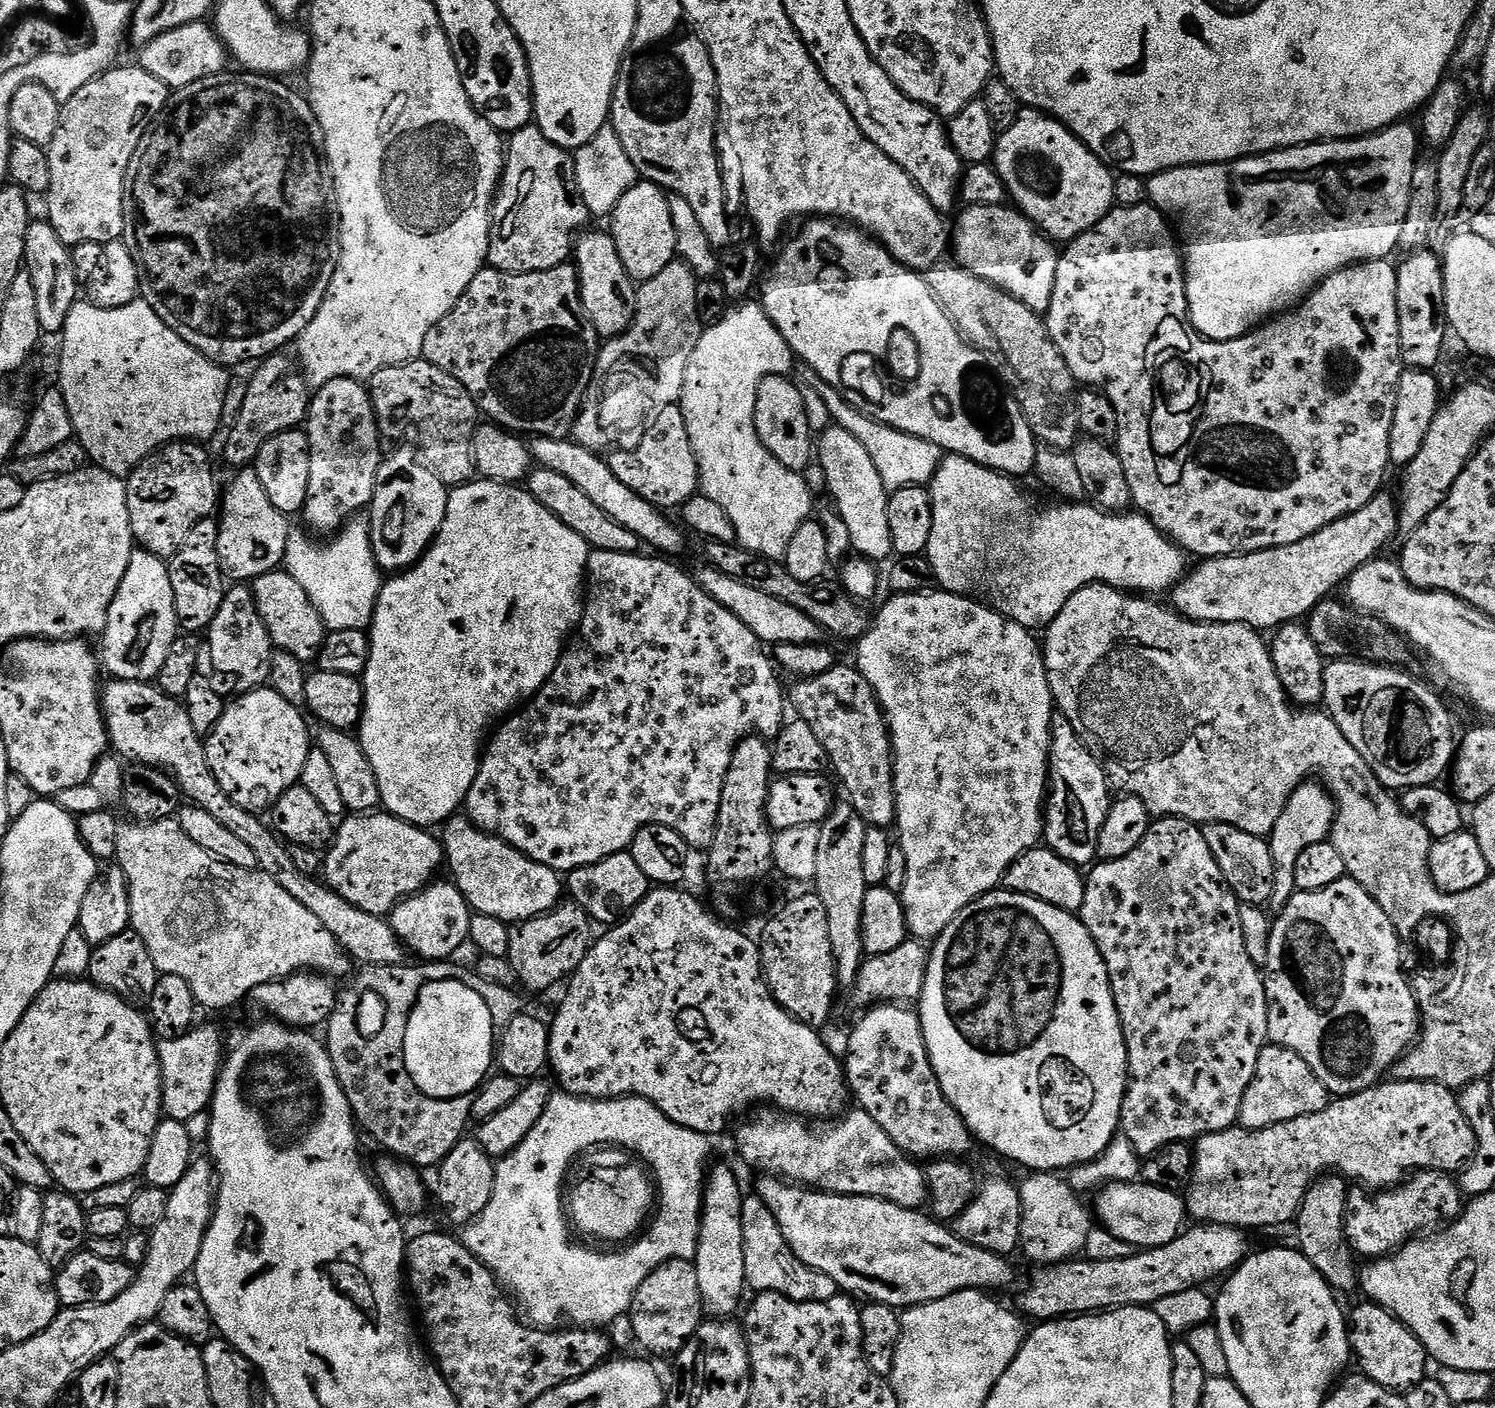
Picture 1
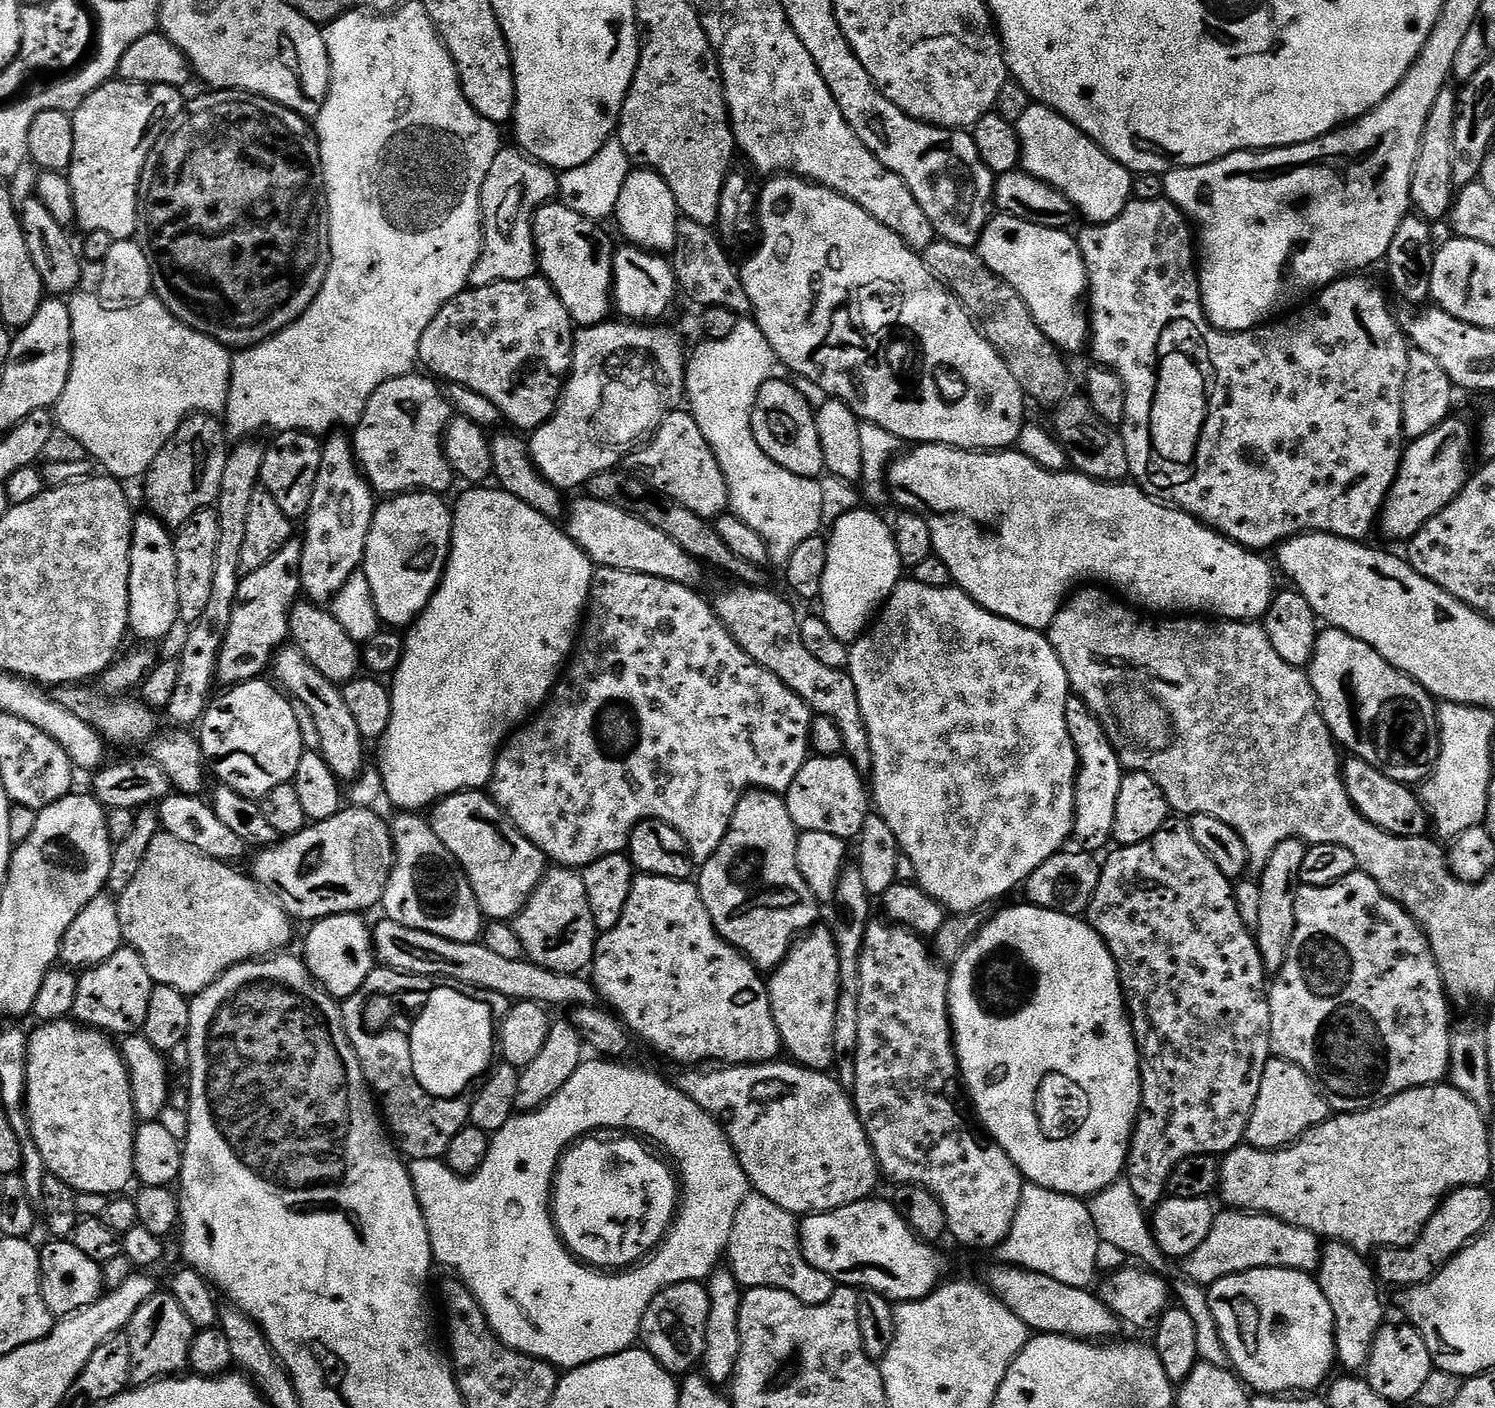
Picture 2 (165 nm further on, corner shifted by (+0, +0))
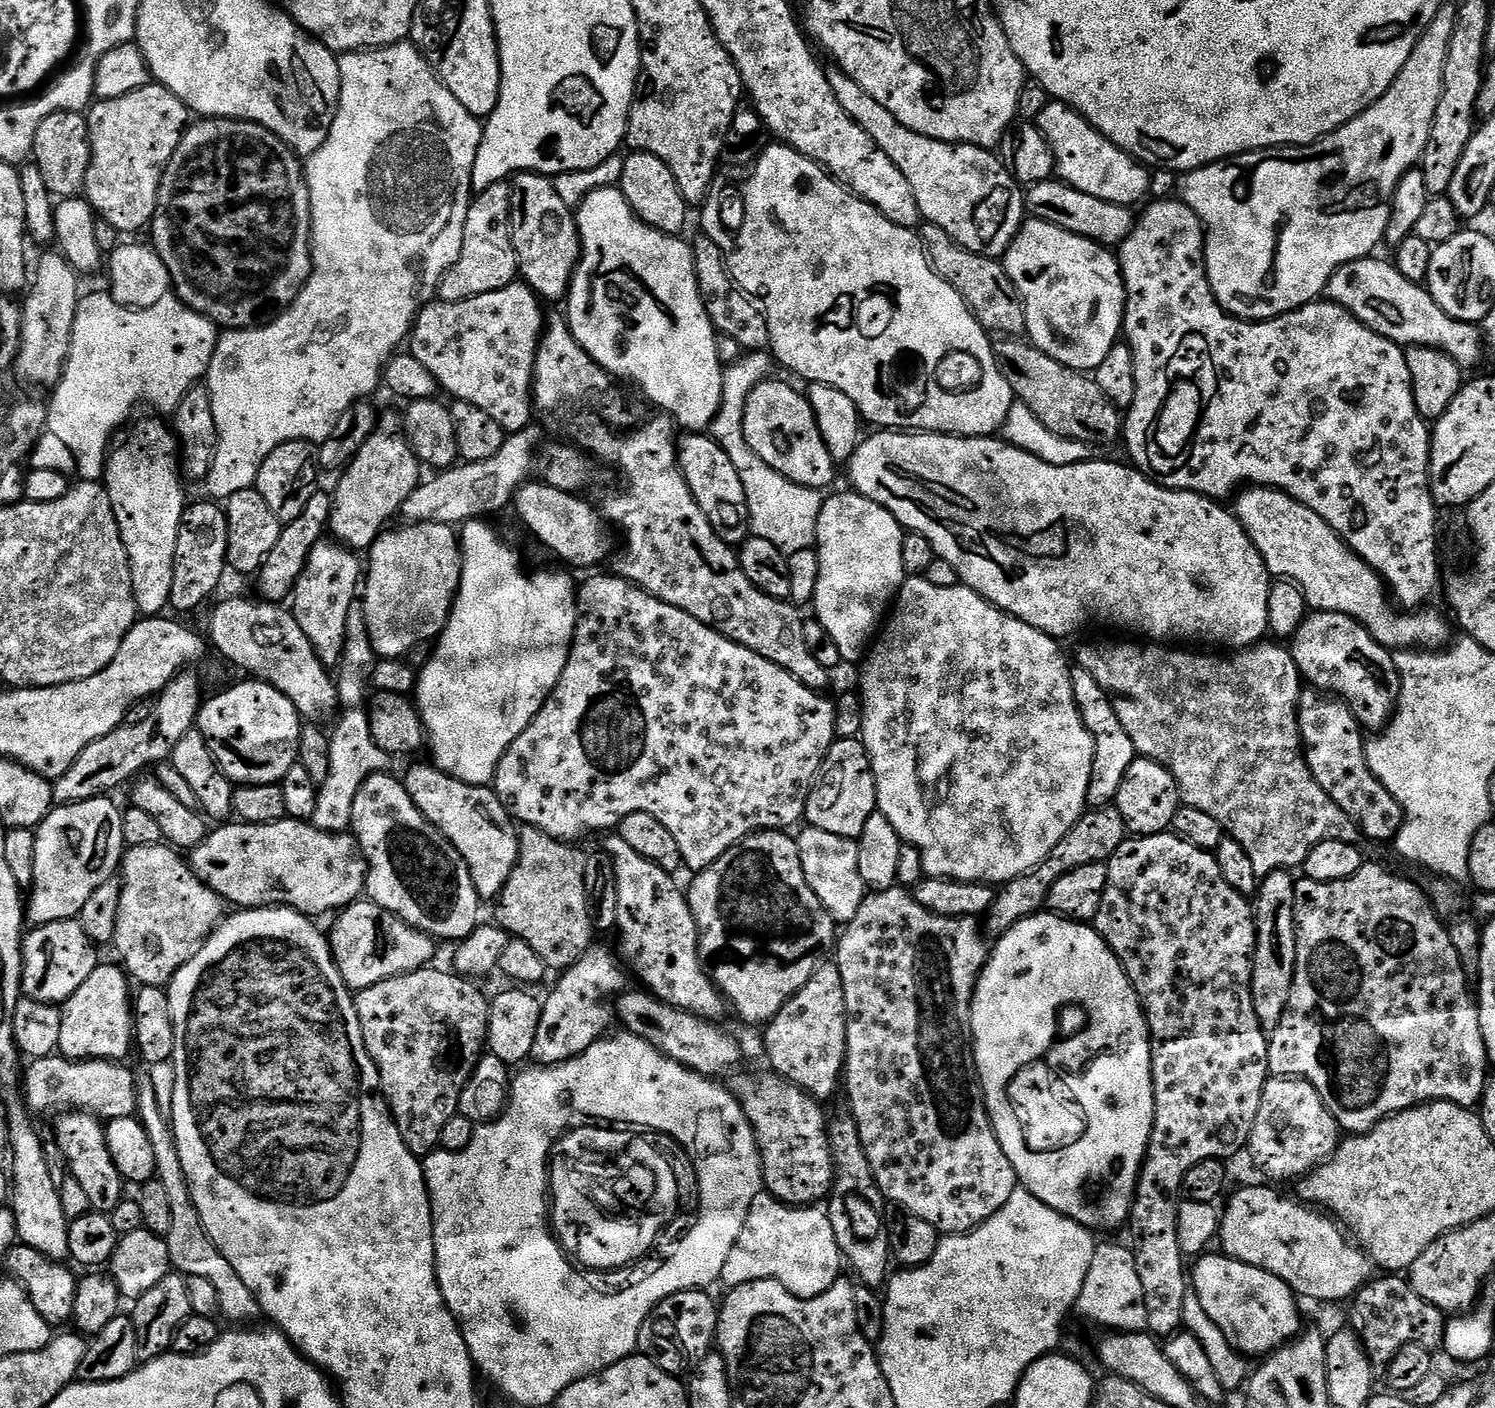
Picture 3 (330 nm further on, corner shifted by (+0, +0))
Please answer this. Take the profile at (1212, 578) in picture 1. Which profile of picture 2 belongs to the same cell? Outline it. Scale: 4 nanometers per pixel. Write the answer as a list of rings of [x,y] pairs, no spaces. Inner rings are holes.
[[[1456,419],[1445,420],[1442,426],[1405,447],[1404,459],[1400,461],[1396,480],[1384,500],[1378,521],[1379,531],[1384,531],[1390,539],[1411,541],[1434,514],[1446,510],[1464,489],[1470,475],[1468,451],[1474,448],[1474,428],[1466,421]]]

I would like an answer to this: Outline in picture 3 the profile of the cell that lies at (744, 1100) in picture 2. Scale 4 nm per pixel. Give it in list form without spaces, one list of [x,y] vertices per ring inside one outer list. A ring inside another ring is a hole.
[[[740,1076],[731,1077],[730,1091],[742,1106],[746,1118],[756,1135],[760,1161],[764,1167],[764,1186],[767,1195],[781,1200],[789,1206],[816,1206],[831,1193],[834,1179],[832,1167],[832,1146],[828,1141],[829,1121],[824,1120],[821,1101],[815,1100],[811,1094],[804,1092],[794,1084],[788,1083],[781,1076]]]

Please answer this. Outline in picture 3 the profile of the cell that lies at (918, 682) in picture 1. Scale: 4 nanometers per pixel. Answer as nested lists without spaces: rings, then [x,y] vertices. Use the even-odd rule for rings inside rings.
[[[923,576],[907,577],[904,583],[900,585],[898,595],[894,601],[894,607],[891,609],[890,615],[887,617],[878,639],[871,645],[866,659],[859,669],[861,672],[860,685],[858,685],[858,688],[864,697],[864,730],[862,739],[864,748],[868,751],[868,756],[872,760],[872,769],[874,770],[874,778],[876,779],[877,809],[883,816],[890,818],[890,826],[894,826],[894,830],[898,830],[898,834],[903,843],[914,846],[920,851],[925,876],[946,878],[947,880],[961,880],[967,884],[1007,885],[1009,880],[1016,880],[1019,876],[1026,876],[1029,872],[1033,872],[1039,864],[1044,863],[1044,861],[1052,855],[1054,846],[1058,846],[1058,842],[1062,842],[1062,838],[1066,838],[1066,834],[1080,821],[1081,816],[1084,815],[1086,809],[1089,807],[1088,787],[1090,786],[1090,776],[1094,770],[1094,737],[1090,734],[1090,730],[1086,730],[1086,726],[1078,714],[1078,706],[1074,702],[1074,686],[1072,685],[1070,660],[1068,664],[1067,658],[1064,657],[1063,650],[1056,644],[1059,643],[1057,643],[1053,637],[1047,636],[1042,630],[1038,630],[1018,618],[1014,618],[1009,612],[1004,612],[1002,609],[996,608],[989,600],[983,600],[977,592],[969,588],[963,586],[954,588],[950,586],[934,586],[929,580],[925,580]]]

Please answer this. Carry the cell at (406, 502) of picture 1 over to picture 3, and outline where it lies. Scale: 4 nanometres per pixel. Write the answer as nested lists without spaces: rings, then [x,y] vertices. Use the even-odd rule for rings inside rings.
[[[411,522],[403,525],[405,528],[385,530],[380,533],[379,538],[372,543],[370,551],[366,556],[366,575],[362,580],[362,603],[366,614],[366,630],[370,634],[370,642],[377,657],[385,660],[398,660],[407,657],[408,652],[419,643],[435,641],[440,633],[444,631],[448,615],[452,612],[452,604],[456,600],[456,591],[460,589],[460,542],[458,532],[451,524],[413,524]]]

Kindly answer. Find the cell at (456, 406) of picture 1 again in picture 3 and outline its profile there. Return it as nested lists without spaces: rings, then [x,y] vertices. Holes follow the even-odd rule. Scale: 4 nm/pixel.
[[[385,411],[376,424],[376,432],[366,438],[355,458],[339,473],[340,481],[332,497],[331,535],[346,548],[371,549],[372,543],[385,531],[384,523],[399,513],[406,498],[421,484],[420,471],[422,465],[410,446],[401,413]]]

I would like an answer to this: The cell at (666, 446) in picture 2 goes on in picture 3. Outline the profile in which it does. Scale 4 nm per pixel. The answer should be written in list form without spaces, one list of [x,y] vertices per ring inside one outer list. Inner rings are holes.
[[[688,432],[678,440],[680,453],[680,469],[694,494],[698,506],[702,506],[702,514],[710,518],[710,526],[714,526],[726,543],[739,546],[748,539],[752,523],[750,506],[746,502],[746,486],[742,486],[742,478],[730,462],[730,454],[722,450],[722,446],[711,435],[704,432]]]

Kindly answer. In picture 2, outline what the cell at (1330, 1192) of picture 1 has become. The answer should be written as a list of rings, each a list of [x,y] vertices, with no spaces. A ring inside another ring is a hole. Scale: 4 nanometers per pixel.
[[[1337,1240],[1327,1241],[1320,1249],[1320,1267],[1318,1279],[1322,1294],[1326,1294],[1326,1302],[1330,1302],[1330,1310],[1334,1310],[1334,1342],[1336,1343],[1336,1358],[1339,1367],[1348,1374],[1360,1374],[1368,1367],[1370,1350],[1374,1346],[1374,1338],[1381,1324],[1385,1323],[1384,1304],[1380,1301],[1382,1285],[1376,1279],[1376,1270],[1366,1261],[1365,1253],[1354,1250],[1349,1244]]]

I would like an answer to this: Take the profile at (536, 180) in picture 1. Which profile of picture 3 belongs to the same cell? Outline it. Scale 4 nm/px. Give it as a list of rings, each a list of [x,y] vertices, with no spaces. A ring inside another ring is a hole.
[[[507,183],[495,184],[479,193],[468,207],[462,254],[458,262],[446,270],[438,289],[439,299],[458,302],[490,290],[502,290],[518,276],[516,251],[512,245],[512,189]]]

